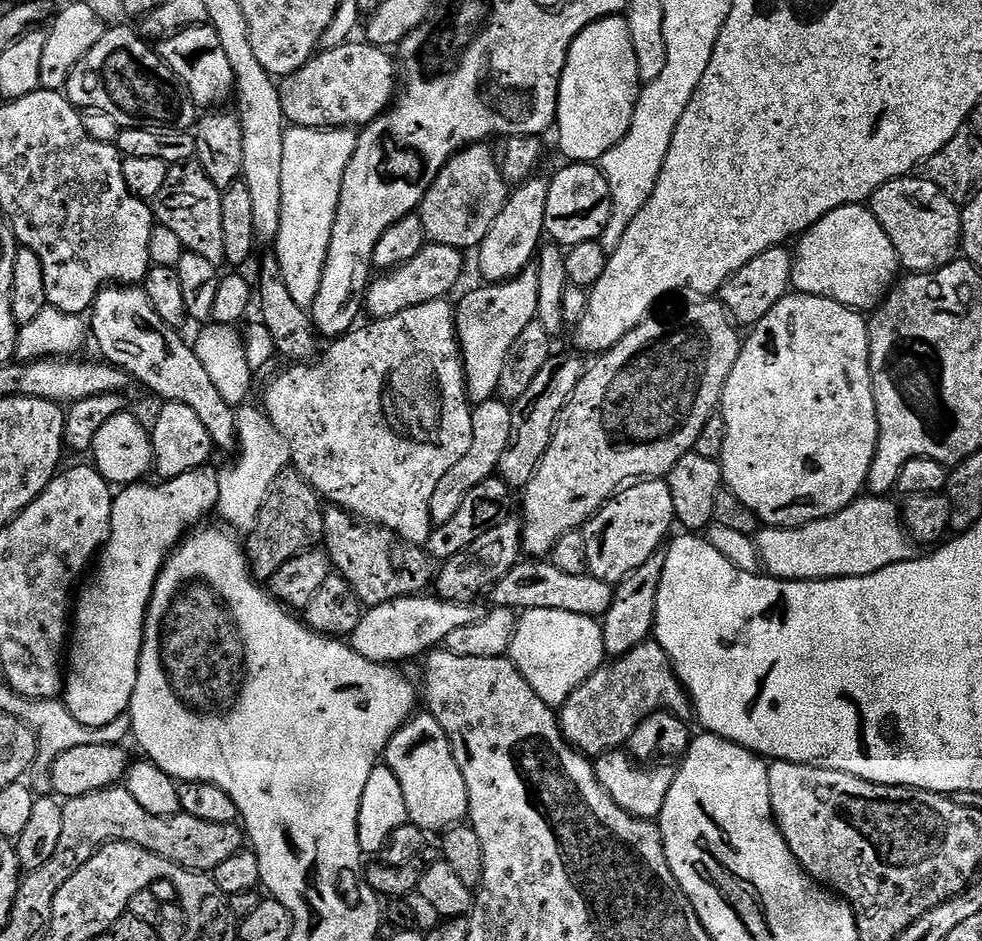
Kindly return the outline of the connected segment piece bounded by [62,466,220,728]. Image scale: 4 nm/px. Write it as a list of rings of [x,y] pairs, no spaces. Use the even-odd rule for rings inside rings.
[[[205,466],[175,476],[172,480],[164,480],[160,485],[148,484],[149,482],[129,484],[115,493],[110,534],[99,557],[100,569],[96,572],[96,581],[81,596],[79,593],[75,601],[74,627],[66,648],[62,703],[70,710],[70,714],[74,714],[74,718],[78,718],[78,722],[82,722],[82,726],[105,728],[131,709],[144,641],[144,619],[156,579],[177,544],[184,539],[189,529],[196,526],[191,524],[216,512],[219,481],[217,469]]]

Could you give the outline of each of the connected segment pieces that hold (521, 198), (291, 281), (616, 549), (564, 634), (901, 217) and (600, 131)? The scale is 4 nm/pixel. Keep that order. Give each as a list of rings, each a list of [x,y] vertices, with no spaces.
[[[537,174],[523,184],[517,184],[509,191],[508,200],[502,206],[502,214],[494,218],[490,234],[480,243],[476,264],[480,267],[481,281],[489,284],[502,284],[512,280],[537,259],[545,239],[544,215],[546,198],[550,198],[548,180]]]
[[[289,127],[284,133],[282,142],[282,218],[278,226],[278,234],[274,241],[274,255],[282,266],[282,278],[290,286],[290,298],[294,298],[303,308],[311,309],[314,298],[318,298],[318,286],[322,286],[322,270],[326,266],[326,254],[330,250],[330,238],[334,230],[334,218],[338,210],[338,198],[342,194],[342,178],[346,174],[346,166],[350,166],[350,158],[356,149],[357,133],[351,127],[347,128],[297,128]]]
[[[645,478],[639,482],[629,483],[627,487],[617,492],[608,503],[596,511],[582,529],[586,538],[588,575],[602,578],[602,582],[613,586],[619,584],[634,570],[638,570],[638,566],[642,566],[642,562],[646,562],[646,558],[655,556],[661,551],[662,545],[669,539],[668,531],[674,528],[675,524],[674,498],[670,498],[670,486],[667,479]]]
[[[566,610],[525,612],[516,625],[516,633],[507,655],[519,666],[521,672],[527,674],[530,686],[547,704],[561,706],[575,688],[586,682],[605,663],[604,634],[601,625],[590,616],[570,614]]]
[[[916,174],[886,182],[872,195],[874,218],[886,230],[901,265],[909,273],[936,272],[957,259],[962,248],[960,238],[961,205],[952,200],[934,182]]]
[[[623,15],[604,16],[576,35],[568,48],[568,65],[560,79],[556,103],[555,131],[560,131],[560,148],[572,162],[598,162],[606,150],[613,148],[630,130],[634,106],[640,96],[642,81],[638,74],[638,58],[634,58],[634,42],[630,42],[630,26]]]

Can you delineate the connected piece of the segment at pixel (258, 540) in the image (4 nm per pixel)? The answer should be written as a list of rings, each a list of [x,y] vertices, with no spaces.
[[[284,468],[282,474],[270,482],[270,490],[266,494],[266,502],[262,502],[258,522],[246,536],[246,555],[252,575],[260,582],[271,581],[278,566],[286,566],[290,558],[297,556],[313,542],[323,539],[324,513],[320,493],[313,490],[310,482],[302,478],[302,474],[295,468]]]

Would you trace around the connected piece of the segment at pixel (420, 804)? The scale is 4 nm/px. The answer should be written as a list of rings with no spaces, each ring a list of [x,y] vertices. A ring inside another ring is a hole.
[[[413,715],[390,738],[382,760],[386,767],[394,770],[394,776],[402,786],[408,823],[418,826],[425,834],[440,834],[444,829],[468,820],[466,778],[462,778],[462,770],[458,770],[458,762],[454,762],[454,750],[446,730],[438,726],[433,716]]]

